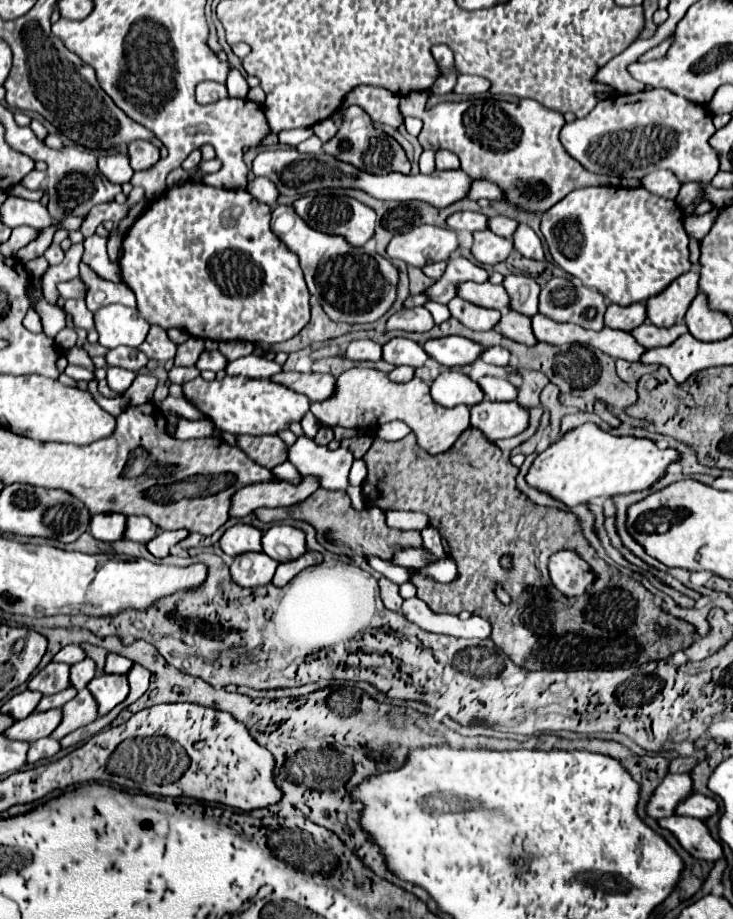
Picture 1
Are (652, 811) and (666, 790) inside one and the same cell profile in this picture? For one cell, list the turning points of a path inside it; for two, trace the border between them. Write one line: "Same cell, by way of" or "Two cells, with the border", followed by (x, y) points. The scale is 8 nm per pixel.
Same cell, by way of (652, 810)

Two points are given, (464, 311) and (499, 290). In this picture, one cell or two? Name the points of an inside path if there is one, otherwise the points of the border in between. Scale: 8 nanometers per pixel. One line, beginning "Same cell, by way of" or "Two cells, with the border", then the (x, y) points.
Two cells, with the border (458, 296), (461, 297), (461, 299), (465, 299), (465, 301), (473, 302), (475, 305), (480, 305), (489, 309), (496, 309), (497, 311), (502, 312)

